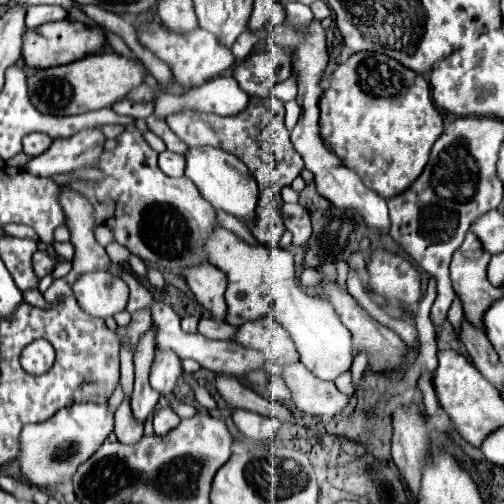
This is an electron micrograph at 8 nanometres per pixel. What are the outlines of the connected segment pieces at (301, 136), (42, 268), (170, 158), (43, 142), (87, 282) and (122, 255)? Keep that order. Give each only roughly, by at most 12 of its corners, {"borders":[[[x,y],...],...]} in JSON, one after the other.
{"borders":[[[298,81],[302,115],[292,143],[316,191],[354,209],[380,235],[390,231],[386,199],[316,141],[320,85]],[[36,251],[34,271],[38,277],[50,275],[58,263],[48,251]],[[160,153],[158,165],[168,177],[184,175],[184,155]],[[44,133],[24,137],[24,153],[36,157],[52,145]],[[108,271],[72,285],[78,305],[100,319],[124,311],[128,287]],[[112,241],[106,245],[110,259],[116,263],[126,263],[130,251],[120,243]]]}

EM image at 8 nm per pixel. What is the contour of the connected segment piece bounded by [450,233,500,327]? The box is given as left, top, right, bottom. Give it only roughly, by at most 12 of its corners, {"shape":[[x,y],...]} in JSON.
{"shape":[[468,233],[452,255],[450,279],[464,317],[482,327],[500,297],[486,279],[490,253]]}

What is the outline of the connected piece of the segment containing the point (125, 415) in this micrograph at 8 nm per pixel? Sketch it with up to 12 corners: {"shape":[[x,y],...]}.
{"shape":[[130,401],[116,411],[114,433],[124,445],[142,439],[142,425],[132,421]]}

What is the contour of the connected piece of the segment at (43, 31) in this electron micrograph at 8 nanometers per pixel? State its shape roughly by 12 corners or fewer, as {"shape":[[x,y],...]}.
{"shape":[[64,19],[24,33],[28,67],[110,49],[102,25]]}

